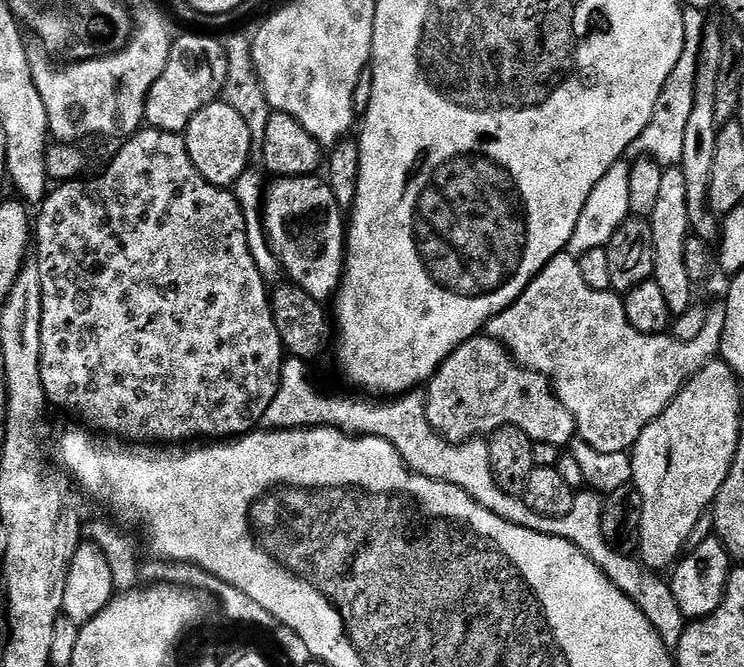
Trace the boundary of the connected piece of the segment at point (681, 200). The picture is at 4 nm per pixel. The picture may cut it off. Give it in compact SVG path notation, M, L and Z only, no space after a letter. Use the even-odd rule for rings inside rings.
M678 166L664 168L662 183L658 193L658 203L650 217L652 226L652 253L656 263L654 279L658 286L662 286L662 295L666 298L666 306L673 317L683 315L693 307L692 289L694 283L690 275L686 274L686 242L690 235L688 223L688 202L686 200L686 174Z

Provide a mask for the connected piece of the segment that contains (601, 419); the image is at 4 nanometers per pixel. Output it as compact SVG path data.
M567 254L554 257L554 259L528 283L526 290L521 296L518 297L509 308L499 312L496 317L488 323L486 332L492 339L500 341L500 343L507 348L509 354L511 354L517 364L520 364L523 368L528 368L532 372L538 373L540 377L548 381L552 391L556 393L556 397L566 406L566 410L570 410L570 414L576 423L576 431L579 439L585 440L590 446L594 446L594 450L602 450L603 452L628 452L629 449L635 445L636 439L642 434L645 426L647 426L651 420L656 420L664 413L668 403L684 389L684 385L687 384L688 379L694 374L701 372L706 365L712 360L717 359L718 356L718 354L710 354L710 358L706 358L706 352L704 352L704 354L698 354L698 348L684 348L682 341L676 339L672 334L647 336L638 330L634 330L634 326L630 326L630 318L626 318L623 299L611 290L599 292L591 288L582 274L579 259Z

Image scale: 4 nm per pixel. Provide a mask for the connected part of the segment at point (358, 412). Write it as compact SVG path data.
M285 359L283 368L280 369L280 385L278 394L274 394L274 402L266 410L263 423L272 430L287 430L290 428L337 428L339 432L359 434L362 436L377 436L394 446L410 453L422 452L420 460L424 460L424 468L432 464L430 457L436 451L436 442L441 439L432 429L426 428L416 432L415 425L427 427L428 416L424 412L425 393L420 390L405 392L399 398L388 398L383 402L373 402L368 398L356 396L327 396L316 389L314 381L308 377L308 368L300 360Z

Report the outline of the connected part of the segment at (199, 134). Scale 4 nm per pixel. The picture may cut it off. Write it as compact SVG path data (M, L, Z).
M207 104L205 108L198 110L198 114L194 114L192 121L188 123L183 138L198 174L202 174L206 182L215 184L217 188L224 190L235 185L236 179L243 172L249 171L248 159L254 155L250 126L246 126L246 122L238 118L234 110L230 110L229 104L226 104L224 116L218 122L214 120L214 104Z

